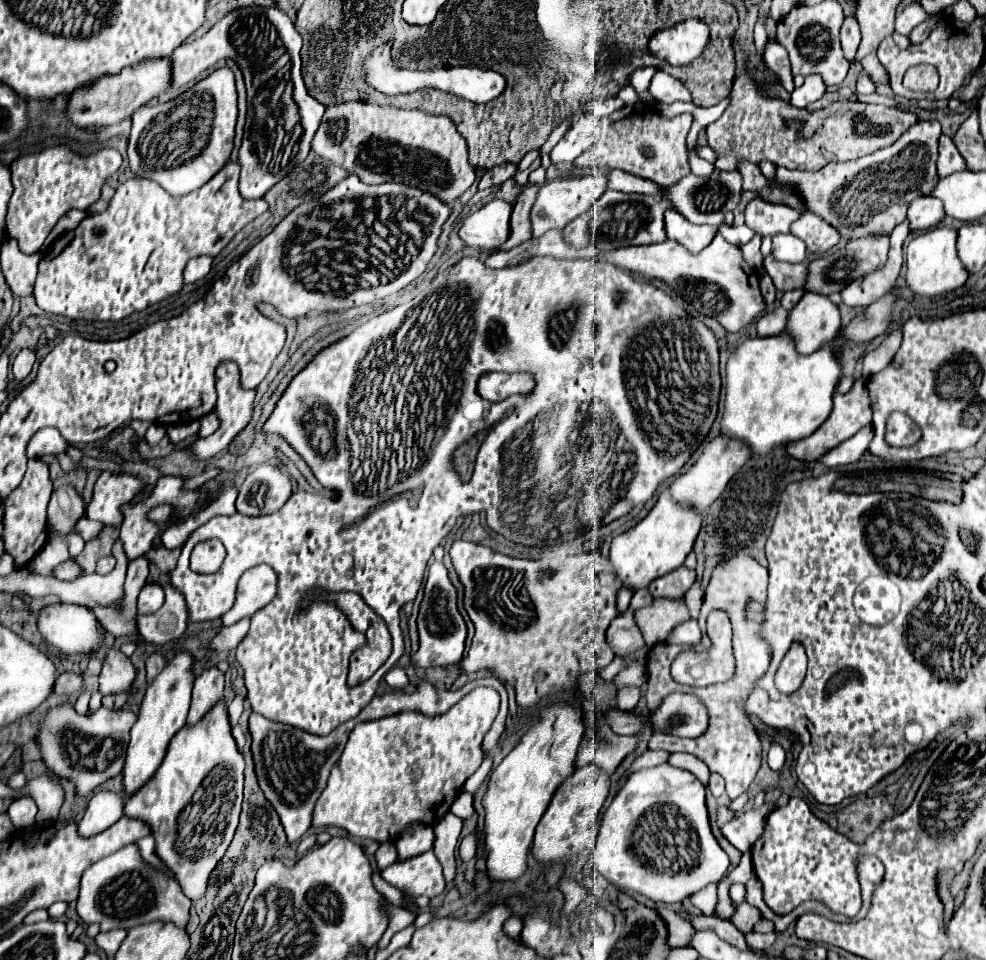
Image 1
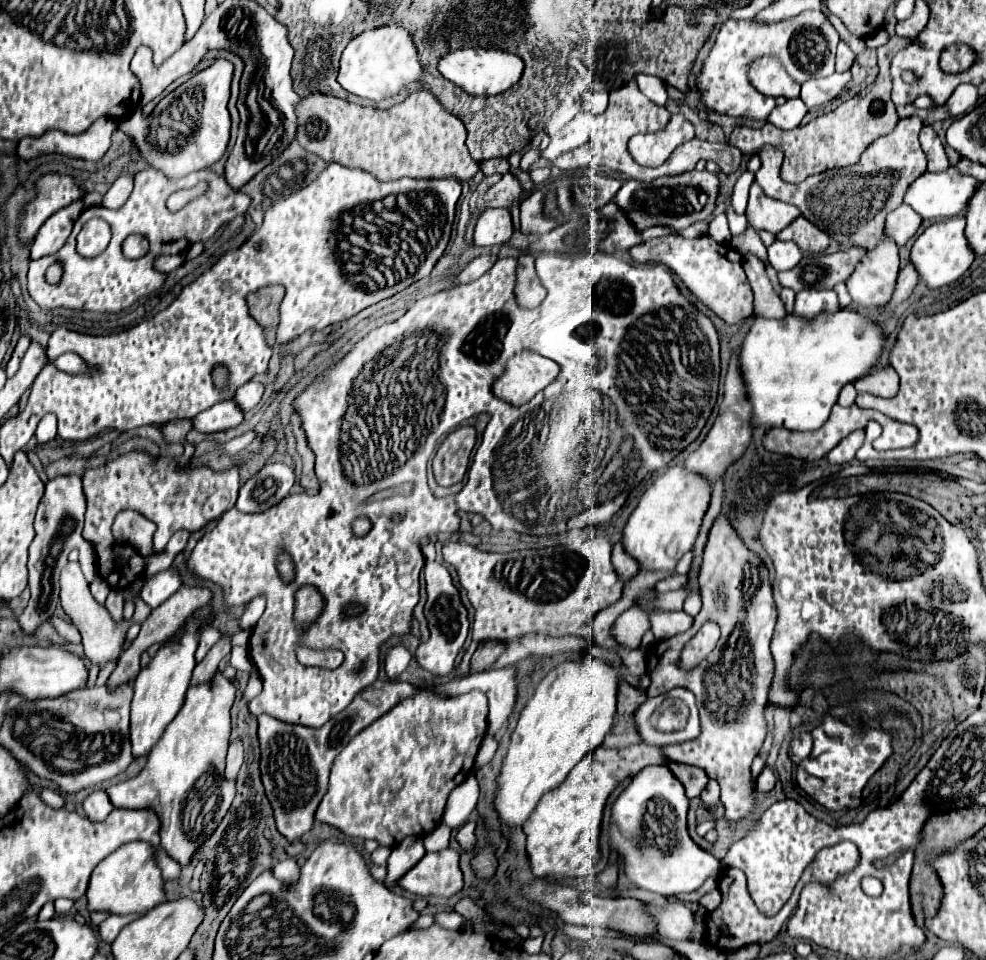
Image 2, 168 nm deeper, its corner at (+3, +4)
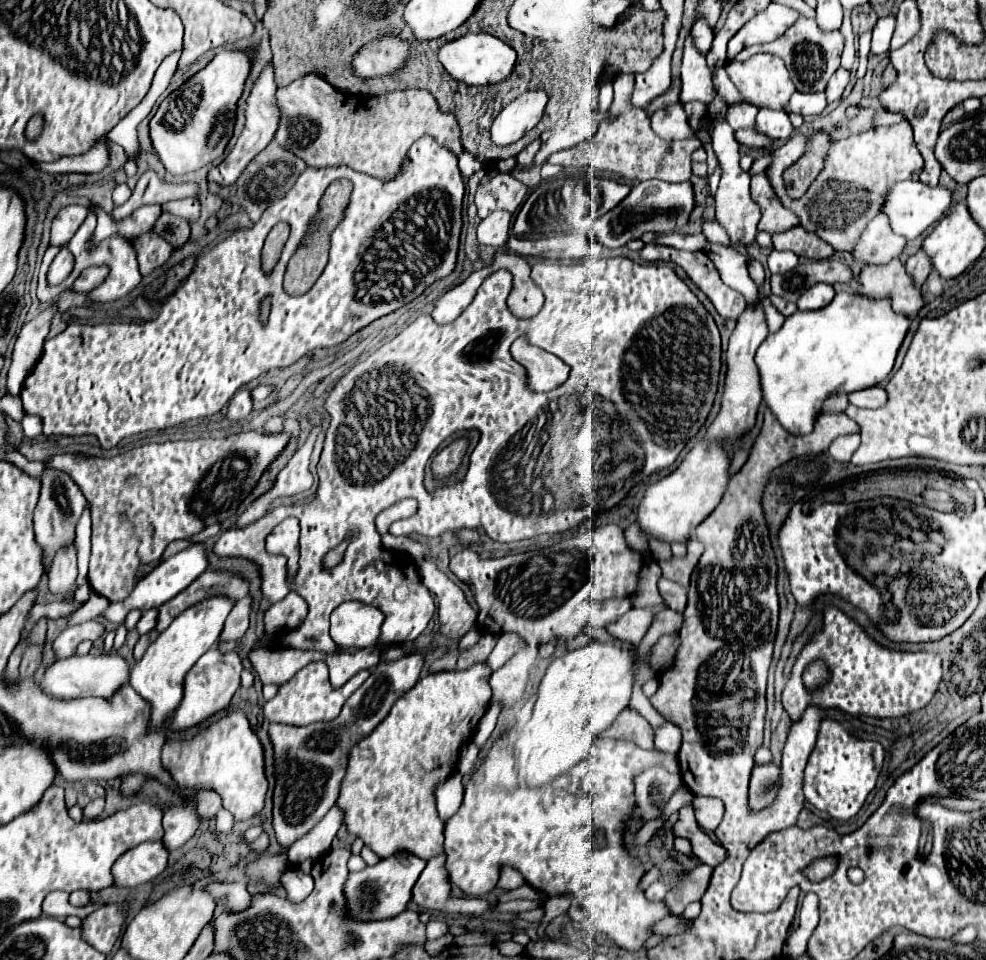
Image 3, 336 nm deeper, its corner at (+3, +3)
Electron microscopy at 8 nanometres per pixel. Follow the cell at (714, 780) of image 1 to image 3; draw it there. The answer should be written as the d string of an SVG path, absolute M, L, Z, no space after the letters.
M695 796L695 818L703 830L715 830L725 814L725 806L719 798L701 798Z

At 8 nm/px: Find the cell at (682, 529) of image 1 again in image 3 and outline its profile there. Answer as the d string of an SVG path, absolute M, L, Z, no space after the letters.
M703 440L665 478L651 484L637 508L637 524L647 538L685 544L693 530L715 510L729 482L729 456L721 446L707 446Z

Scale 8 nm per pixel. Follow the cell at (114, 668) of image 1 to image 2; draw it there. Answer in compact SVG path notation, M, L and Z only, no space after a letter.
M67 563L65 569L61 571L61 605L65 609L65 613L71 617L71 623L75 623L75 627L79 629L81 637L83 637L83 647L85 647L85 655L89 657L91 663L97 663L99 667L103 667L107 661L117 661L121 655L121 645L125 641L125 633L129 629L131 623L141 623L149 617L151 609L141 601L139 595L135 595L135 615L131 621L123 621L123 623L115 623L105 605L97 605L89 593L89 585L81 573L79 563Z

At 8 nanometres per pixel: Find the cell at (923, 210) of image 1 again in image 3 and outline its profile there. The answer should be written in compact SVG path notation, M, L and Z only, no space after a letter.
M877 214L877 218L873 218L867 224L863 236L853 248L853 254L857 260L865 264L885 264L891 258L897 258L903 252L905 244L907 244L905 238L889 230L889 218Z

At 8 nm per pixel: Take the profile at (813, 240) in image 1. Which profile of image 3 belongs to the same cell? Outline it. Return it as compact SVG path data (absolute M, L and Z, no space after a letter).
M795 226L787 232L773 234L773 248L791 250L797 256L803 256L809 260L823 260L833 254L833 248L827 242L823 242L817 234L803 230L803 226Z

